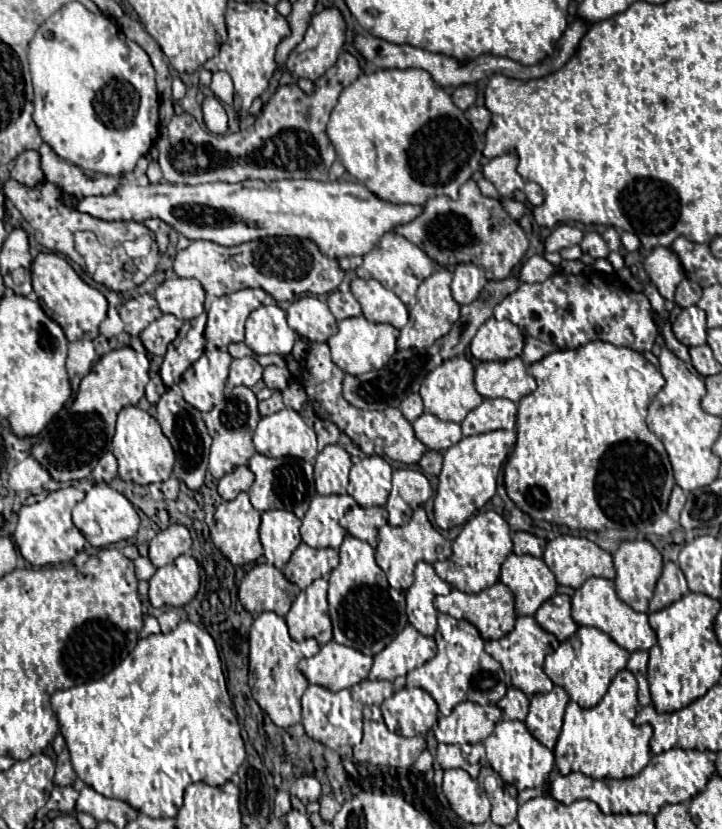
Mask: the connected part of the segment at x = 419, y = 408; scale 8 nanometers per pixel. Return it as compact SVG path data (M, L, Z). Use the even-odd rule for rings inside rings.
M418 393L408 395L408 397L402 401L400 411L402 411L402 415L404 415L408 421L414 421L416 417L420 417L420 415L424 413L424 405L422 405L420 395L418 395Z

